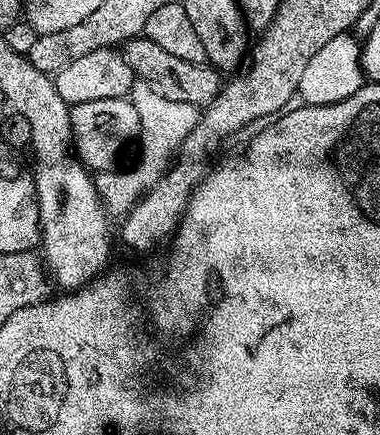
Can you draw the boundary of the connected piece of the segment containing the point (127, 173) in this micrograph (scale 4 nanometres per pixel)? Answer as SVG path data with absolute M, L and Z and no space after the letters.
M138 81L131 86L129 98L131 104L137 109L139 118L137 136L139 156L136 157L135 164L125 168L124 171L112 169L98 172L94 176L99 200L111 217L127 216L138 205L144 193L167 174L176 158L179 146L185 141L185 137L189 137L189 133L193 133L193 125L197 125L201 114L200 108L189 105L185 101L169 101L169 97L161 97L161 93L149 89L149 85Z

